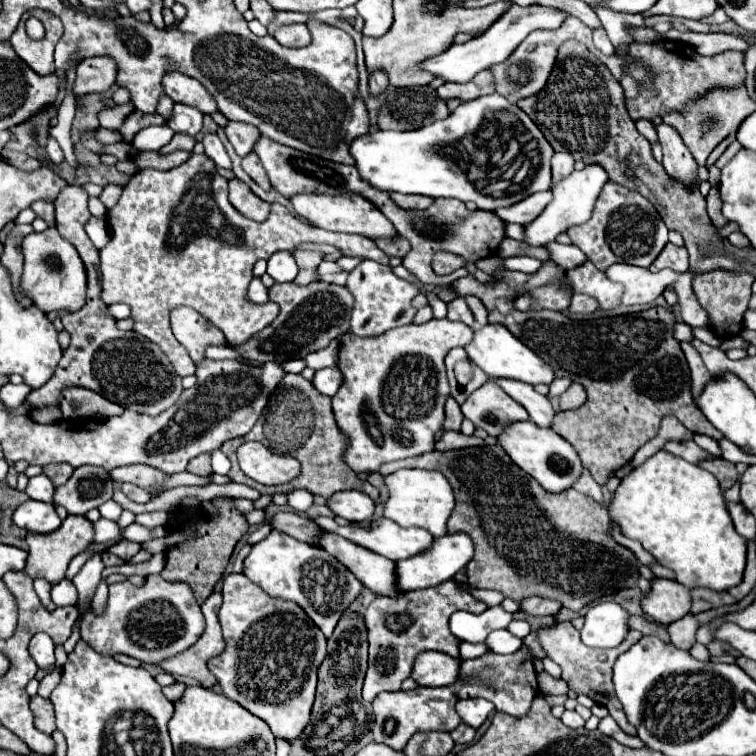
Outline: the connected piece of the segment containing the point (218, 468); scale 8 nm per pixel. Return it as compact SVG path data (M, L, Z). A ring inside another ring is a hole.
M220 450L212 454L212 470L214 474L224 474L224 476L230 472L230 460Z

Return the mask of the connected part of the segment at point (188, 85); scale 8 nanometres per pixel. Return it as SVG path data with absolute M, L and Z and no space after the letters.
M170 72L164 76L162 80L164 84L164 92L180 104L192 106L196 110L200 110L202 114L214 114L218 112L216 100L212 98L212 94L194 78L184 76L180 72Z

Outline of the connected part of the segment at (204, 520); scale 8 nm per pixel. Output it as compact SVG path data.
M218 496L210 502L216 508L216 514L206 514L202 508L200 510L180 508L178 510L176 524L172 524L170 528L178 530L178 528L194 526L194 534L188 540L178 542L178 544L174 544L166 550L166 566L160 572L164 580L170 580L170 582L182 580L182 582L186 582L192 588L198 604L202 604L214 592L214 586L222 578L222 574L228 566L228 560L234 552L236 542L250 530L250 524L248 524L246 516L234 506L234 498Z

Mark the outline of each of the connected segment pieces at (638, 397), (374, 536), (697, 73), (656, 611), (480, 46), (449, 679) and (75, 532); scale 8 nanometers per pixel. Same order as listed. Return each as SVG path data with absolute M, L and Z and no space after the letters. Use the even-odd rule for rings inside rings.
M552 260L542 262L540 270L534 274L524 272L510 272L510 270L498 270L494 274L494 288L488 288L486 284L480 284L472 274L456 280L450 284L452 292L456 296L472 294L480 298L486 304L486 310L490 314L490 324L502 324L506 326L520 342L524 342L532 352L536 352L550 368L554 368L556 378L570 378L572 382L578 382L586 388L588 400L584 406L576 410L558 412L554 418L554 432L560 434L564 440L568 440L586 470L592 472L594 480L598 484L606 484L610 472L616 472L622 464L626 464L640 446L644 446L648 440L652 440L660 430L660 420L666 414L674 414L688 430L696 434L706 434L710 438L722 438L722 434L702 416L700 408L694 404L692 398L692 384L690 384L690 368L686 364L686 356L680 348L680 342L674 338L674 324L676 318L672 310L668 308L650 308L638 314L630 316L616 316L616 318L598 318L598 320L572 320L560 312L552 310L534 310L534 312L520 312L514 308L516 292L530 292L538 286L556 282L563 278L564 268L554 264Z
M378 518L372 524L340 526L338 534L394 562L416 556L422 548L430 548L434 542L430 532L422 528L402 528L388 518Z
M662 40L662 42L654 42L654 44L638 44L634 42L630 46L630 54L634 58L642 58L646 64L652 66L652 70L656 72L656 80L654 80L654 90L644 92L644 94L636 94L638 88L636 84L632 84L632 78L622 76L620 84L626 92L626 108L632 120L652 120L656 116L666 116L674 110L684 110L684 106L688 102L700 100L704 98L710 90L730 90L736 86L744 84L746 78L746 68L744 68L744 52L738 50L726 50L714 56L700 56L690 44L684 42L672 42L672 40Z
M654 578L652 590L642 598L642 610L646 616L666 626L690 612L690 592L690 588L676 580Z
M512 6L506 14L502 14L482 36L476 36L474 40L468 40L464 44L452 44L446 52L438 56L426 58L422 64L418 64L422 70L430 72L436 78L442 78L446 82L466 82L472 80L480 70L486 70L494 64L506 62L508 56L518 48L518 44L536 28L558 28L562 20L566 18L566 12L560 12L558 8L544 8L544 6Z
M422 652L412 670L412 678L420 686L450 686L458 680L462 660L454 660L444 652Z
M68 514L62 520L62 526L56 528L54 532L48 532L46 536L38 536L36 532L28 532L26 534L26 542L28 542L28 564L26 564L26 574L30 574L32 578L46 578L50 584L56 584L64 578L66 568L70 564L70 560L84 552L92 542L94 542L94 524L86 518L86 516L76 516L76 514Z

